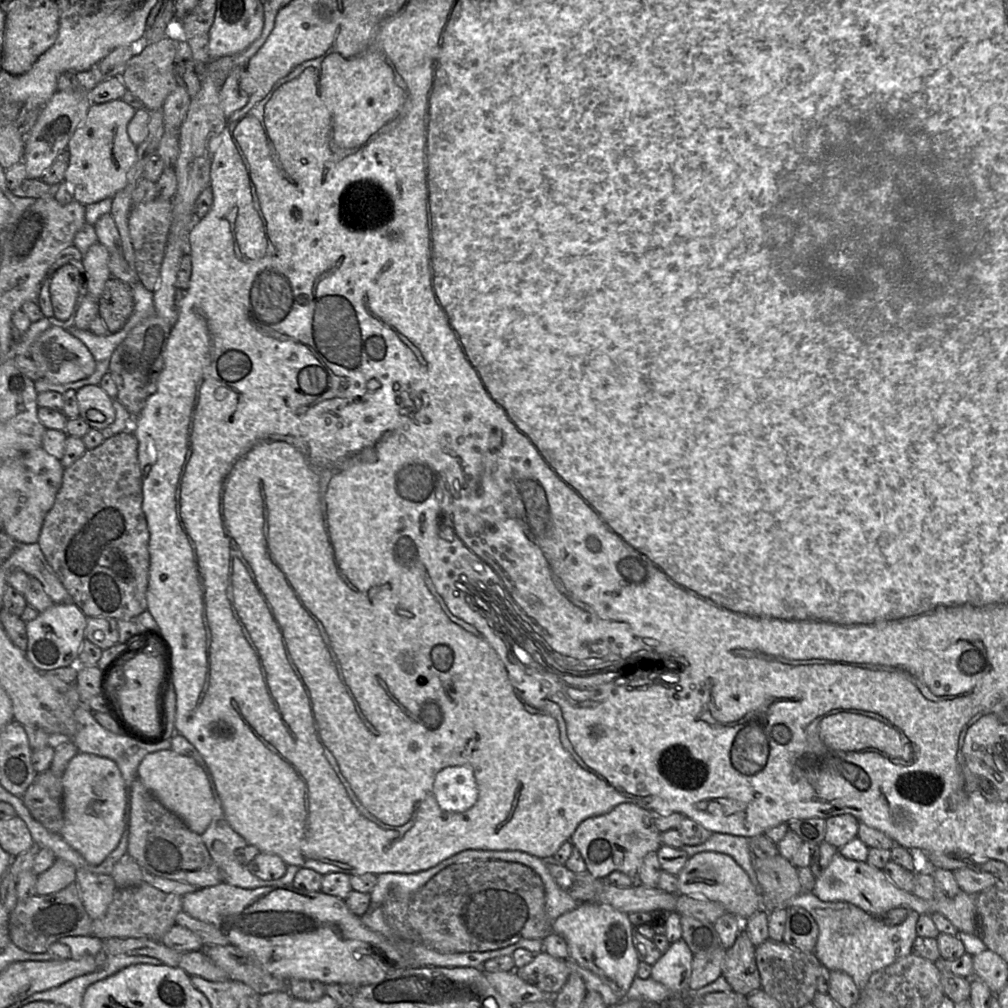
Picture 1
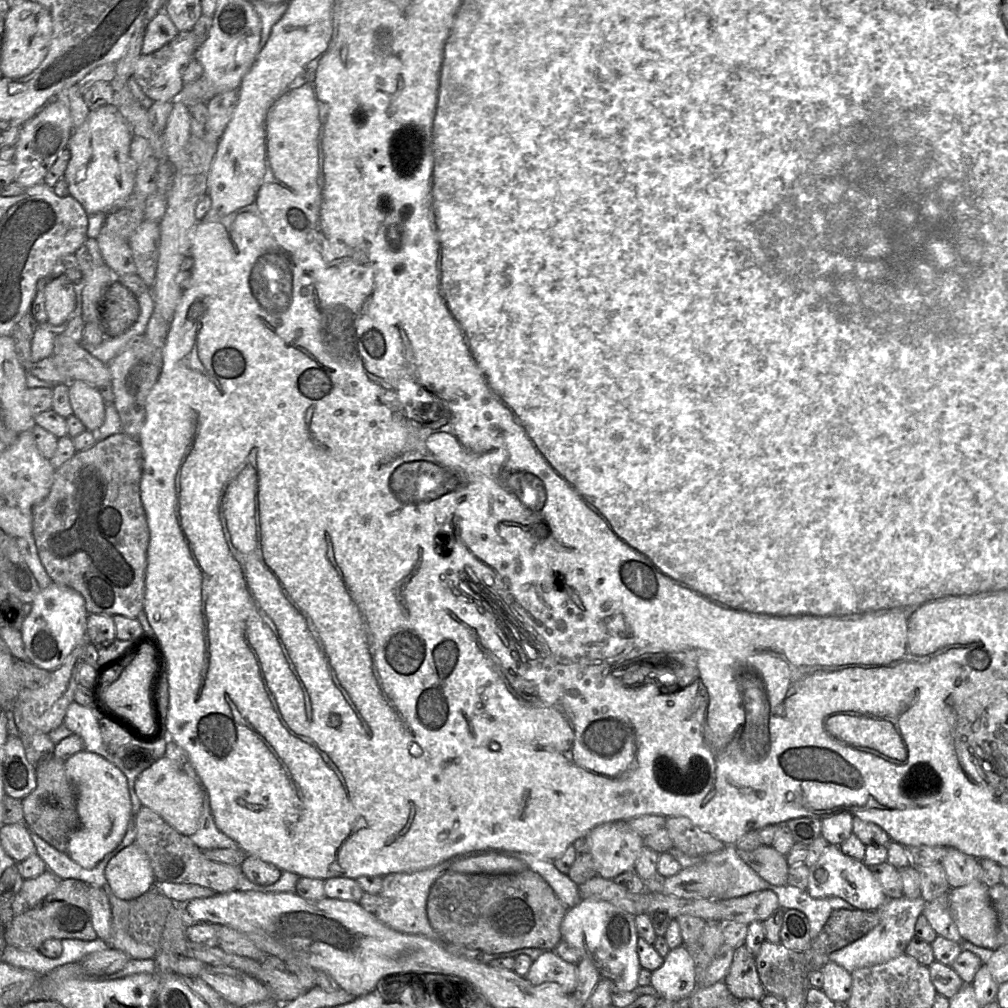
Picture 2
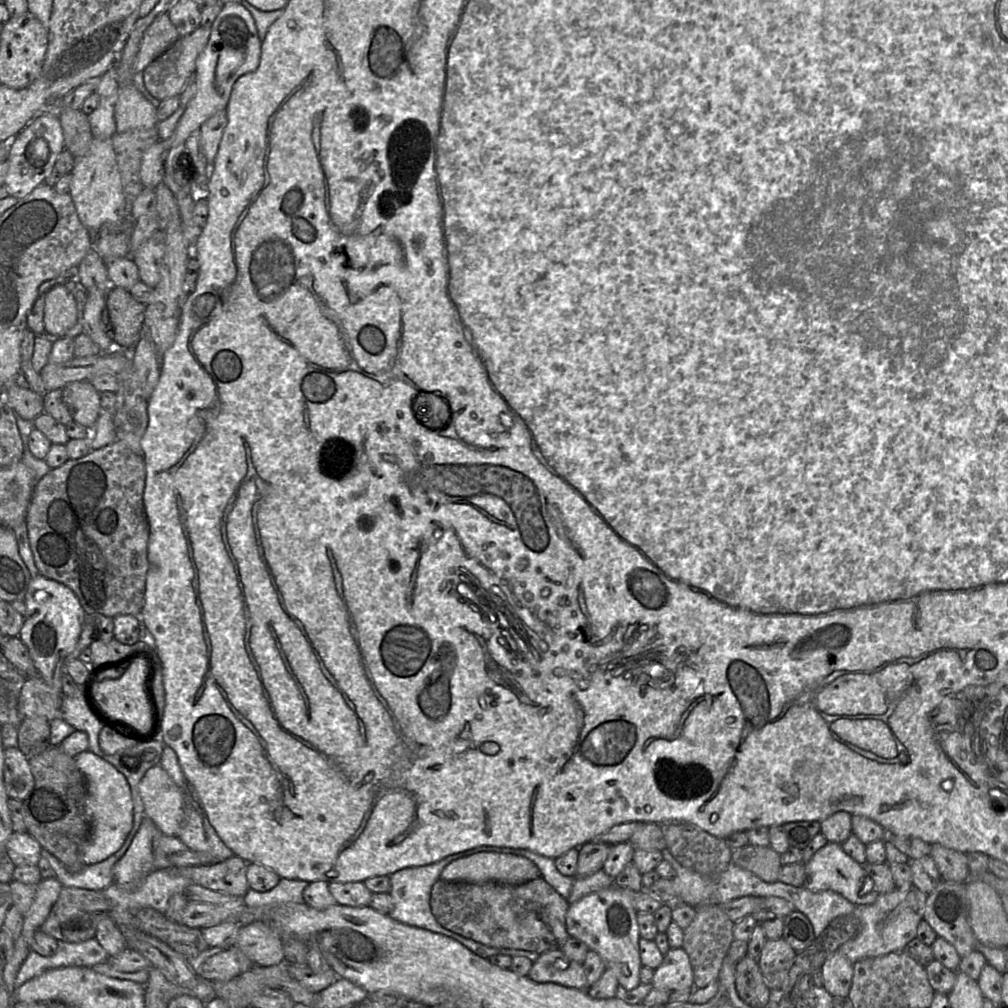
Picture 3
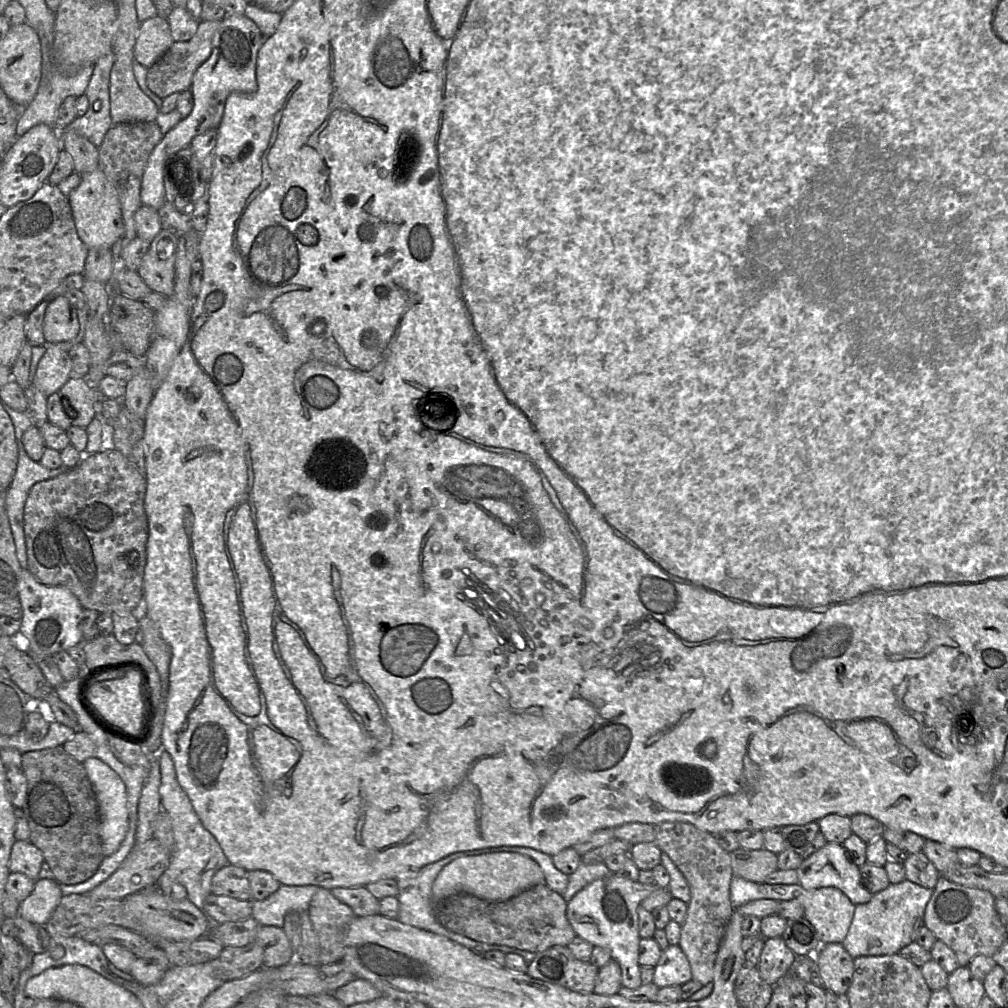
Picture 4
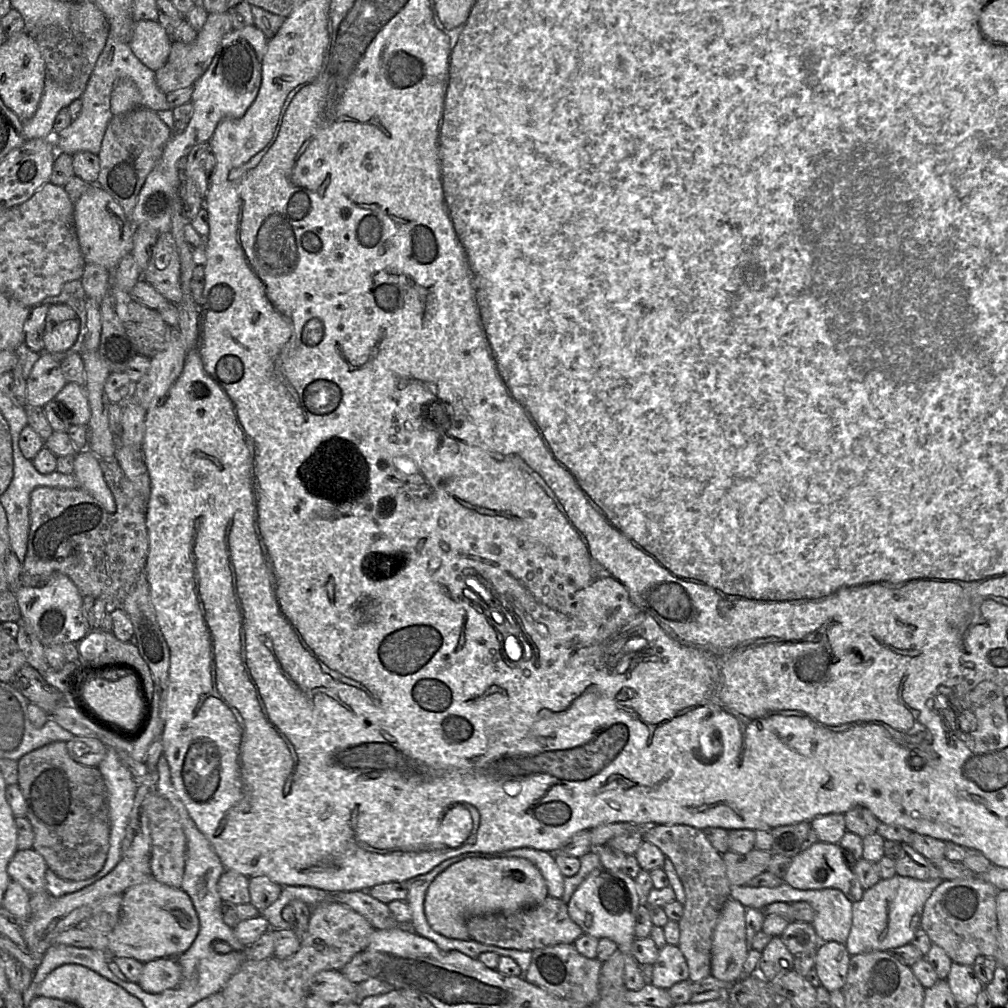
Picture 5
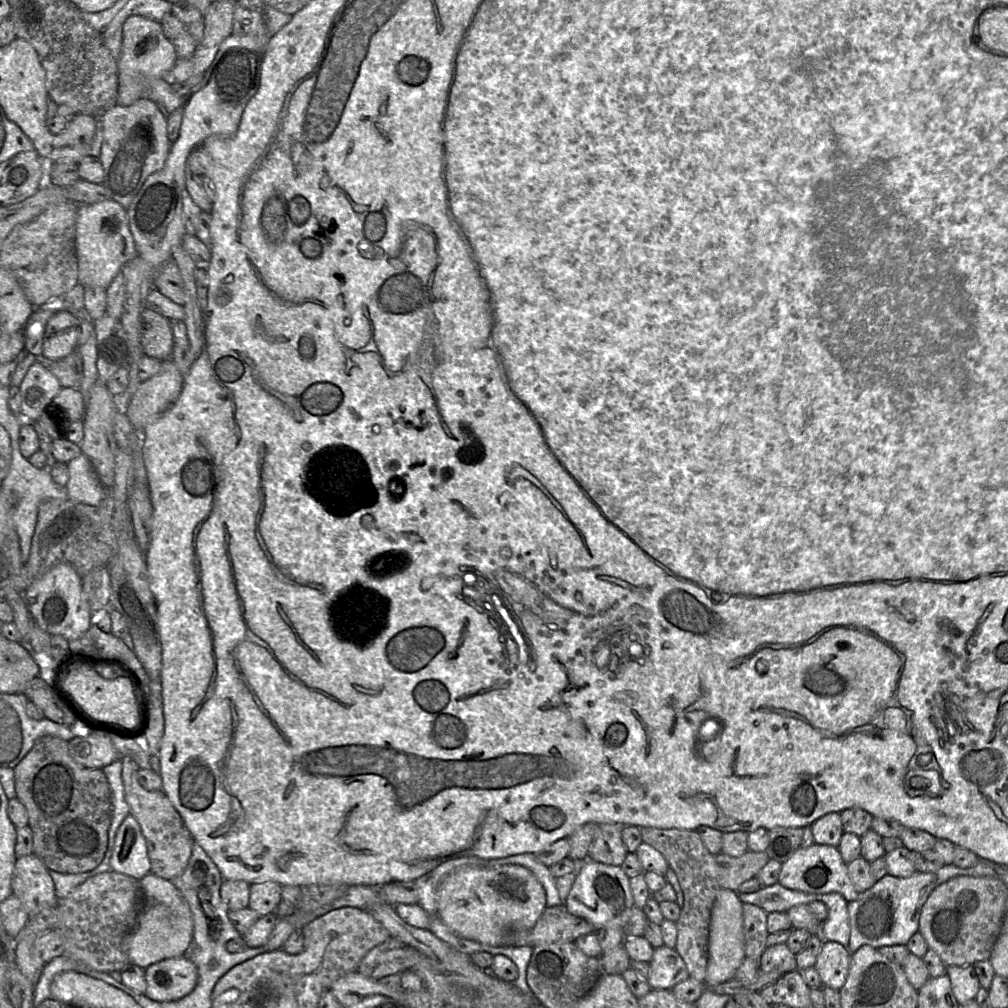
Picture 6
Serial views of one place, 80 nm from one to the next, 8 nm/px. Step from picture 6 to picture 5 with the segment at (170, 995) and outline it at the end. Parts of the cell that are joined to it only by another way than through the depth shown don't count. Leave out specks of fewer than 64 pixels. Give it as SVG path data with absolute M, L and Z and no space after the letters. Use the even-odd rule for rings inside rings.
M160 958L143 964L137 984L147 993L158 994L176 987L181 977L181 968L175 958Z

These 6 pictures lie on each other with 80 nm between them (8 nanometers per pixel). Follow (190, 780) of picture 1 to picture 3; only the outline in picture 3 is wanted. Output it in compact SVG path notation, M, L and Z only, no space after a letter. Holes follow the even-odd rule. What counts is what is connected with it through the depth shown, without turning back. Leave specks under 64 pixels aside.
M160 764L144 774L139 782L139 793L146 816L153 820L160 832L179 837L185 793Z

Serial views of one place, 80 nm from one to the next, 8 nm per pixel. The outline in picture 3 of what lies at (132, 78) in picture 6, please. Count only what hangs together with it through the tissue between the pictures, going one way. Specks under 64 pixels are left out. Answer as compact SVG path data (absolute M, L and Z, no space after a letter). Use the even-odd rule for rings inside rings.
M168 13L159 14L143 34L139 51L133 63L133 79L135 72L143 71L179 38Z

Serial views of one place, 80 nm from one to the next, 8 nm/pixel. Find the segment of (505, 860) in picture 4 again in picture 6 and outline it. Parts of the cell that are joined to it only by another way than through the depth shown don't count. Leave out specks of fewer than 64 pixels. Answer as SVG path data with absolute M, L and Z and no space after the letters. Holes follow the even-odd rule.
M461 867L448 875L437 891L437 913L457 935L493 947L512 947L511 935L534 927L546 908L542 884L527 868Z

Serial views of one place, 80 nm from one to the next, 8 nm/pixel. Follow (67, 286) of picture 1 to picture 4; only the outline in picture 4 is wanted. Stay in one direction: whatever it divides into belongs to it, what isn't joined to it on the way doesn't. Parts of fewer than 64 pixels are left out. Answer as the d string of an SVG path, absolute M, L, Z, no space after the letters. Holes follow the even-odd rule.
M65 295L51 299L46 307L43 333L48 344L69 341L79 332L79 320L74 305Z

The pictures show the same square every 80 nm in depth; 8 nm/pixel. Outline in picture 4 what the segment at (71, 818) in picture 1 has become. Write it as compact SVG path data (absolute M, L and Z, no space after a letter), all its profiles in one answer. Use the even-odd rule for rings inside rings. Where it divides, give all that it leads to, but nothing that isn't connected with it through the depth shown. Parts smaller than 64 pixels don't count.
M96 756L83 765L99 805L102 851L110 856L118 850L128 828L127 790L121 777Z

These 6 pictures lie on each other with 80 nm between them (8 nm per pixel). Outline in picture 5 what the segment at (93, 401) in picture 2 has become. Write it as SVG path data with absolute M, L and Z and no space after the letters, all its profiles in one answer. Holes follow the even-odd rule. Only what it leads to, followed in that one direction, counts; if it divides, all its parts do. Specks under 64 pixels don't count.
M67 382L55 396L54 400L66 405L68 410L60 409L64 412L66 419L70 419L72 424L87 426L91 410L84 385L75 382Z

